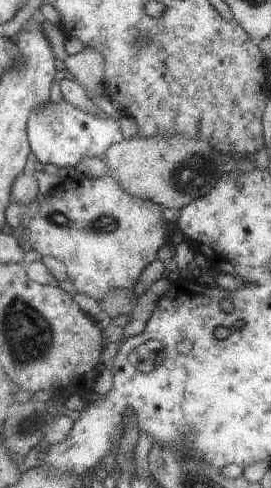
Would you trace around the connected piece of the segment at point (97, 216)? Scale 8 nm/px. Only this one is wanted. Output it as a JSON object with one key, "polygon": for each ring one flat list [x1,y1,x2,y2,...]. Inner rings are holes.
{"polygon":[[105,176,105,178,97,178,97,180,89,180,87,184,79,184,79,180,65,180,61,182,61,186,58,186,53,190,53,194,49,195,49,198,45,200,45,197,39,198,40,206,37,213,33,216,30,221,26,231,25,244,27,247,33,248,39,252,39,254,53,256,57,260,63,261,65,266,67,266,67,272,69,275,69,280,73,283,77,292,85,293,86,295,94,298,99,304,102,304,104,296,111,289,127,289,133,290,135,285,135,280,139,280,141,272,143,269,151,264,155,259,158,258,158,250,167,242,166,226,167,220,163,216,164,207,160,204,154,203,151,199,141,199,140,197,131,196,127,193,118,182,111,176]]}

